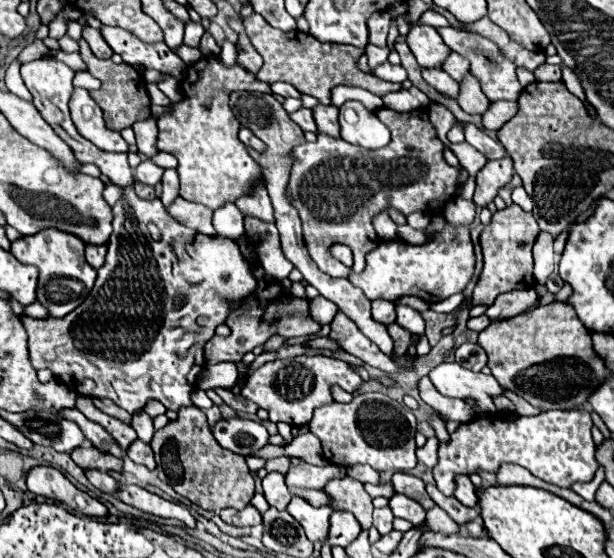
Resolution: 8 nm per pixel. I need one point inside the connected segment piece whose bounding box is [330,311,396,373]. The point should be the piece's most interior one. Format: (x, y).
(351, 339)

